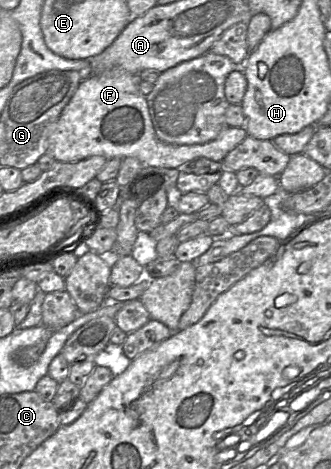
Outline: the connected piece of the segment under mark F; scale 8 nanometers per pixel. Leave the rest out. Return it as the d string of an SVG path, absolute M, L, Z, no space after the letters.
M121 68L86 75L65 106L48 137L47 153L58 162L79 162L91 156L107 159L135 157L144 167L180 169L198 158L222 162L247 136L244 127L226 127L216 139L204 144L176 145L158 139L146 96L136 84L135 75Z

